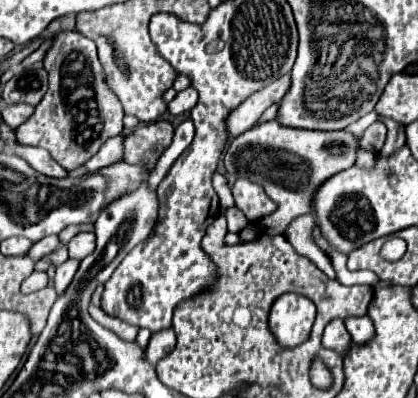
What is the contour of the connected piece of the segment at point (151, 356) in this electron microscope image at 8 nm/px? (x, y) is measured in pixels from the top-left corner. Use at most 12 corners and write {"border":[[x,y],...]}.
{"border":[[173,330],[155,332],[145,348],[145,360],[157,364],[175,346]]}

